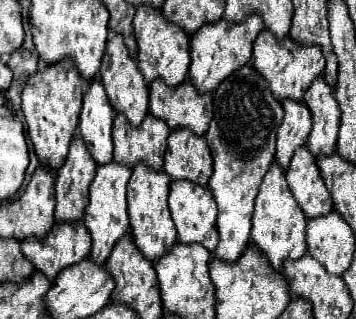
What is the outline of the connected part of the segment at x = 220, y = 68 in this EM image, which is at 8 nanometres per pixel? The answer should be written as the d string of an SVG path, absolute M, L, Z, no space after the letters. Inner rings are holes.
M246 17L246 21L242 21L242 25L228 25L226 19L218 19L214 23L202 25L190 39L192 63L190 63L188 75L194 83L194 87L200 93L216 91L220 81L224 81L234 69L246 65L252 59L252 43L262 29L264 29L262 17Z

